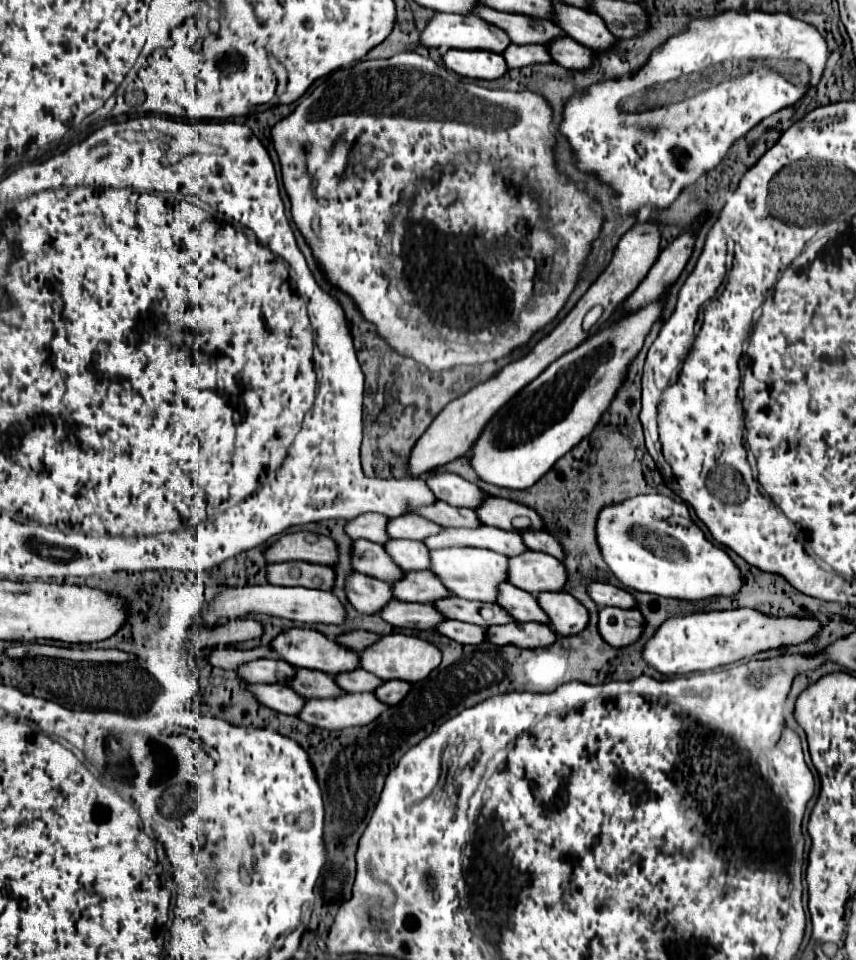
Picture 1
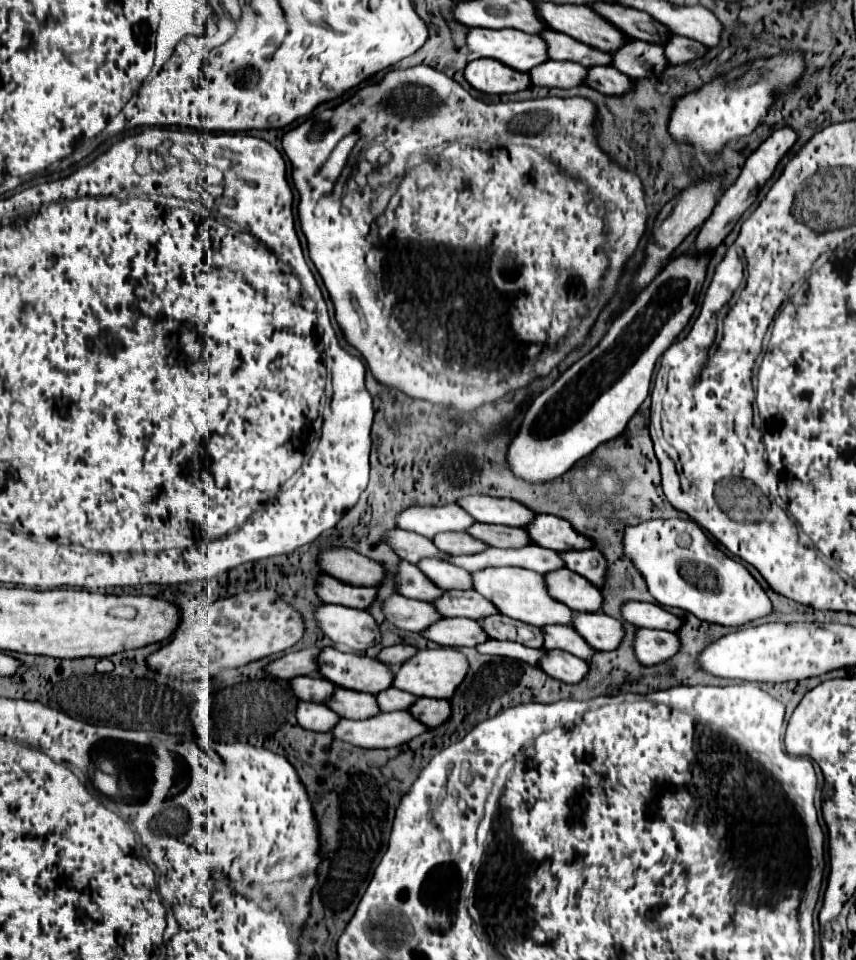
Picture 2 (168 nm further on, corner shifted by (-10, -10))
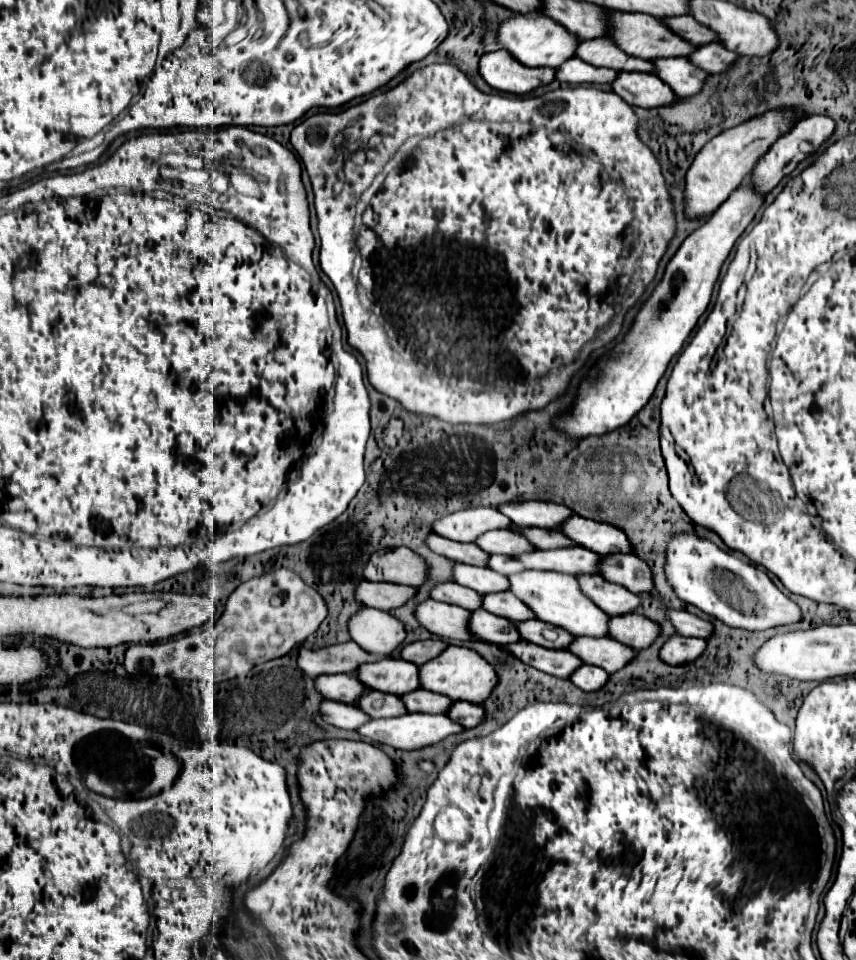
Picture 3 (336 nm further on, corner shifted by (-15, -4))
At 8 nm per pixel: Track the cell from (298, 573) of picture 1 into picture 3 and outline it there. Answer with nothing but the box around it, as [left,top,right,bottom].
[356,581,416,611]

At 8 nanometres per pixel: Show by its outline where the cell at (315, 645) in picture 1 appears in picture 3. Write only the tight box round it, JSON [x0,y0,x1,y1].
[356,657,420,695]

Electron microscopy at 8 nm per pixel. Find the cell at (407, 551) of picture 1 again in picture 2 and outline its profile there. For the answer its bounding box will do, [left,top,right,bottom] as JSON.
[417,559,473,591]

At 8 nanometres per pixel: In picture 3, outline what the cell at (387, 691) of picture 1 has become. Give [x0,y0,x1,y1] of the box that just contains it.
[446,701,484,729]

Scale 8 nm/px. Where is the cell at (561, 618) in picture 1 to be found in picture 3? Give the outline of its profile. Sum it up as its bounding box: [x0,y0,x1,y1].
[608,613,660,651]

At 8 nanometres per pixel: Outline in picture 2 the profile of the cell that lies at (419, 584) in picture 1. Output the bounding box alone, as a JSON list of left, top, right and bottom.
[433,591,499,621]

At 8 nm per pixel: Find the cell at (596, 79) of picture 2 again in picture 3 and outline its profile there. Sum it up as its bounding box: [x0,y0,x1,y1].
[612,71,678,107]

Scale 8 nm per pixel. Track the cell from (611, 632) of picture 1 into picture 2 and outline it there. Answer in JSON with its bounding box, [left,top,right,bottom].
[635,629,681,665]

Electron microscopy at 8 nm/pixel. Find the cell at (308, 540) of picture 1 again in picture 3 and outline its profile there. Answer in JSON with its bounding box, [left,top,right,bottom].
[364,547,426,587]

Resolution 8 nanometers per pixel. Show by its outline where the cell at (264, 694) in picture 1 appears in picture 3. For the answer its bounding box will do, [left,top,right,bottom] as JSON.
[320,699,370,729]

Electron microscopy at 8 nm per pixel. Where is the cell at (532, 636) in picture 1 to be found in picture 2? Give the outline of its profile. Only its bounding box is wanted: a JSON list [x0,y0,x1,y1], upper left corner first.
[539,651,589,685]

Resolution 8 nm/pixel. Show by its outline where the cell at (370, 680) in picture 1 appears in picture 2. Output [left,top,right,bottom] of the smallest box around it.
[377,687,417,711]

